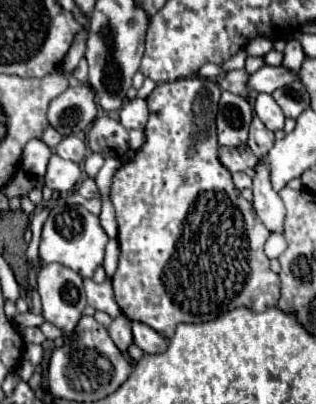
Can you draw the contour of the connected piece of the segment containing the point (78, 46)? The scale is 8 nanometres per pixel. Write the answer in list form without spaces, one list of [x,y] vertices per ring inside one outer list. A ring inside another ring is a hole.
[[[87,32],[78,33],[61,64],[64,72],[72,73],[84,57],[86,50]]]

